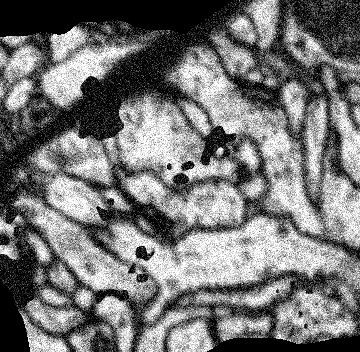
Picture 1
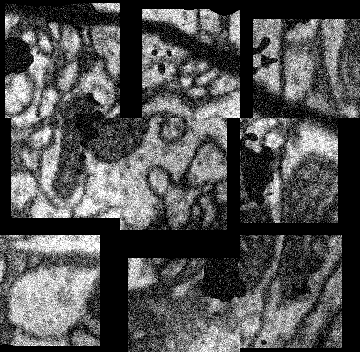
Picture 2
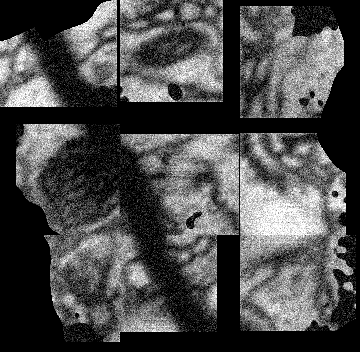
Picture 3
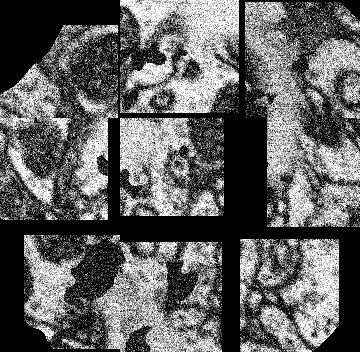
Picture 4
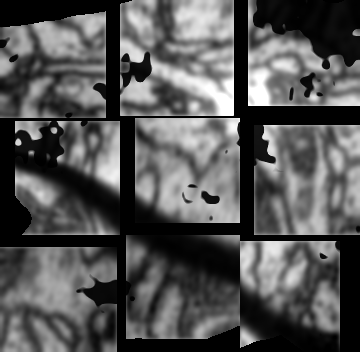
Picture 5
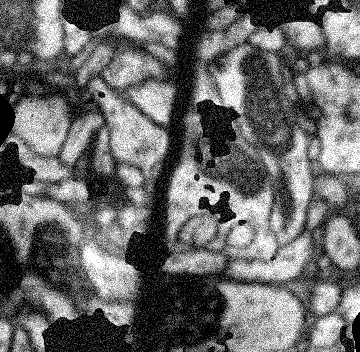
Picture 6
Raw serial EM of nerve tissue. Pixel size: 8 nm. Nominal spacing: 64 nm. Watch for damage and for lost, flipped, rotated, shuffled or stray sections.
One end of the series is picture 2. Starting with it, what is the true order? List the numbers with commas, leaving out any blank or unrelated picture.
2, 4, 6, 5, 3, 1

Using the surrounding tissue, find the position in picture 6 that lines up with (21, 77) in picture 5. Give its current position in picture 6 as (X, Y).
(72, 56)

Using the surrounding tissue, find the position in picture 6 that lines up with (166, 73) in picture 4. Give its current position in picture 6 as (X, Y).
(218, 248)

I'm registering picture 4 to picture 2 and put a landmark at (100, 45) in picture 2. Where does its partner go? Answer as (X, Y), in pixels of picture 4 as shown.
(350, 181)

